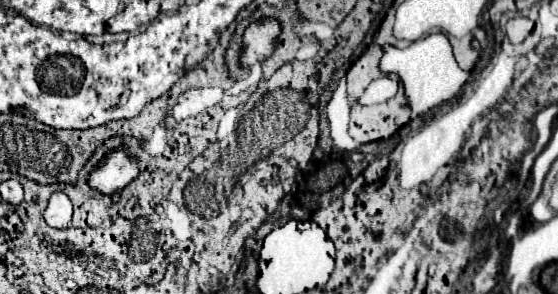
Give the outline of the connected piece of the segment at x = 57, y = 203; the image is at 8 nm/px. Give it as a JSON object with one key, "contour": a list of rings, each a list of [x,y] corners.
{"contour":[[[55,192],[47,206],[47,224],[51,228],[67,228],[71,222],[71,214],[73,214],[73,208],[67,194]]]}

